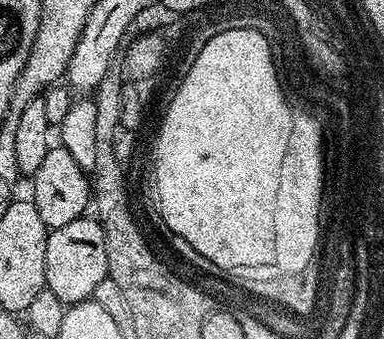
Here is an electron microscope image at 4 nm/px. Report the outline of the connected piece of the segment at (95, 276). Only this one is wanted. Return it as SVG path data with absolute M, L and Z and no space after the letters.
M83 216L72 220L72 224L64 224L64 228L50 230L46 236L46 289L56 292L60 300L67 304L85 302L91 297L100 284L100 280L108 277L108 252L104 244L104 232L97 217Z

